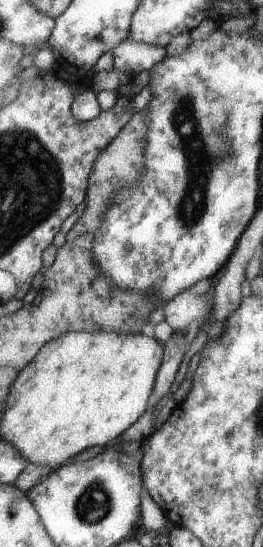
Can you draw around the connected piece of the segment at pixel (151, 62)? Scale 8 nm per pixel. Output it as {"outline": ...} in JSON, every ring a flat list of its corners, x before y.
{"outline":[[130,37,118,43,111,52,114,54,116,71,124,71,132,77,152,69,167,57,164,47,138,43,138,41,132,41]]}

